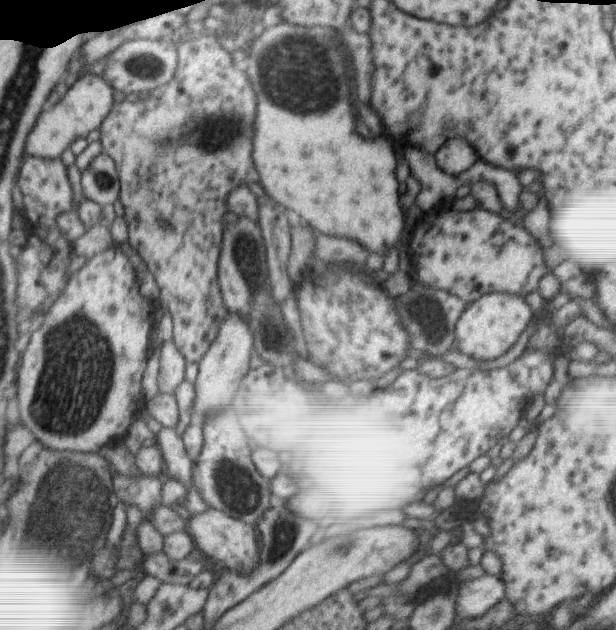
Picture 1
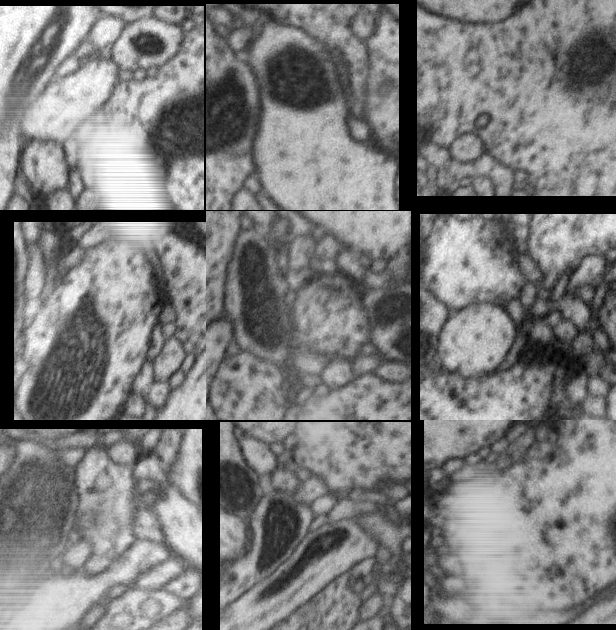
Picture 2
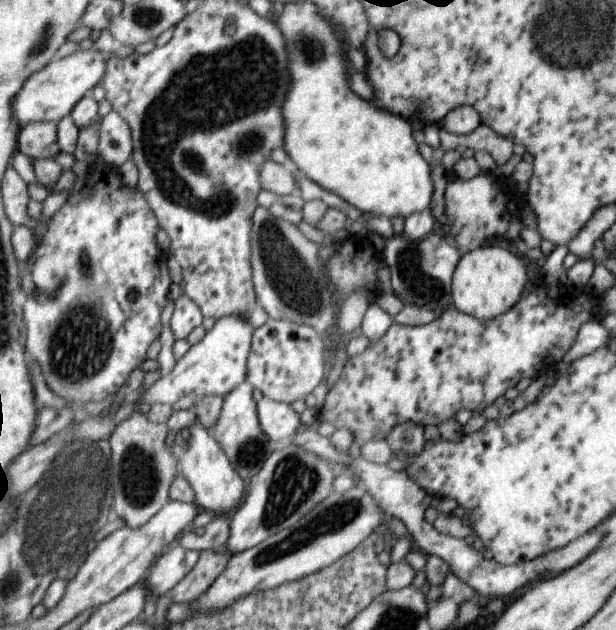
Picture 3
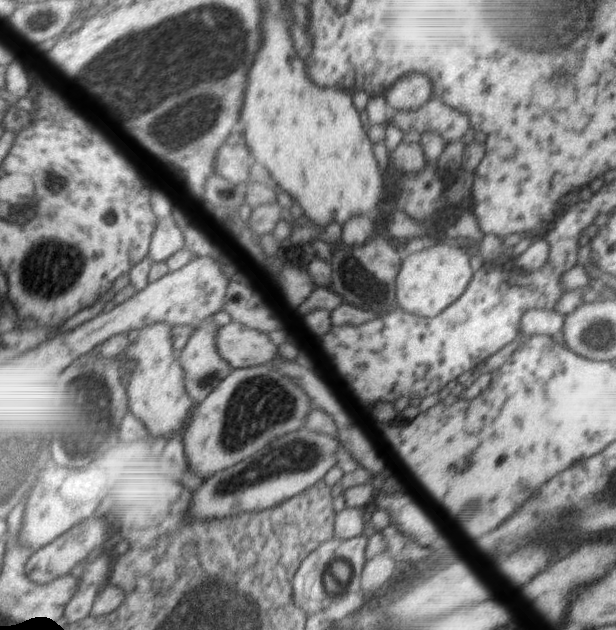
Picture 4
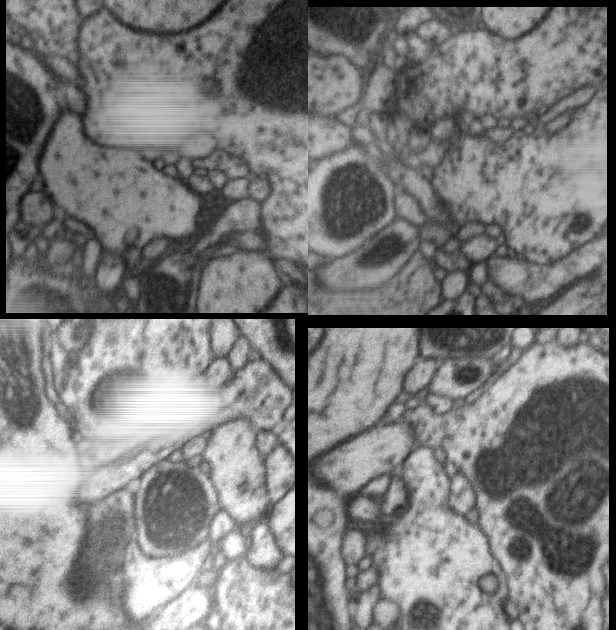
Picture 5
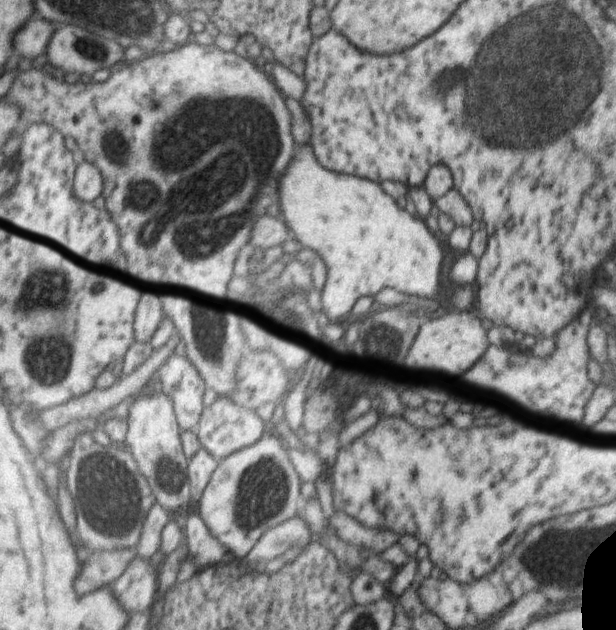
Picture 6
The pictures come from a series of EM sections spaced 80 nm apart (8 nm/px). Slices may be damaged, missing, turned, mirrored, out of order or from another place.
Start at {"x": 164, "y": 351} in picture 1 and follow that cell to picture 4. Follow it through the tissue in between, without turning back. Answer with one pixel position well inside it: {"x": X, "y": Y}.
{"x": 169, "y": 240}

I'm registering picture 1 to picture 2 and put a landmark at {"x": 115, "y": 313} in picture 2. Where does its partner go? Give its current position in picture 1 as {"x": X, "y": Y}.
{"x": 112, "y": 319}

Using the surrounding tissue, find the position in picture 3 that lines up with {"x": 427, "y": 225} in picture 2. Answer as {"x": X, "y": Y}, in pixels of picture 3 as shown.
{"x": 429, "y": 178}

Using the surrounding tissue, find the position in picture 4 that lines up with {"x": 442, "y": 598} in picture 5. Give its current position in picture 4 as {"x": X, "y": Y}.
{"x": 77, "y": 171}

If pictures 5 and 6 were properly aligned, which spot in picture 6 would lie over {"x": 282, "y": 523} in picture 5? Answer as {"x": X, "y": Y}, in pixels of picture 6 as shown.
{"x": 207, "y": 519}

